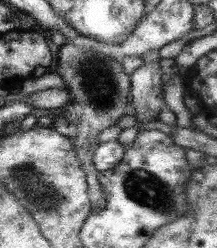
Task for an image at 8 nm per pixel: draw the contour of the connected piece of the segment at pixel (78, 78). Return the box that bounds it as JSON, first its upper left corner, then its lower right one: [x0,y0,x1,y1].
[49,42,130,209]

